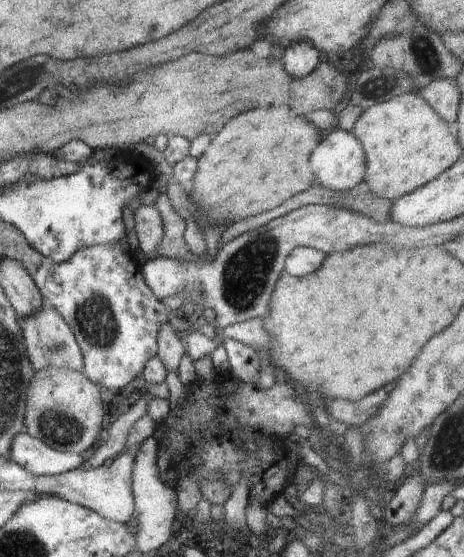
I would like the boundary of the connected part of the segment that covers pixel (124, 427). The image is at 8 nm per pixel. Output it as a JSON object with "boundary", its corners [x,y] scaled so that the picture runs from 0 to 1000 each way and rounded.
{"boundary":[[[297,720],[276,741],[259,745],[259,749],[241,759],[237,770],[233,770],[233,788],[198,813],[198,819],[181,831],[181,837],[220,837],[228,824],[246,822],[261,811],[272,810],[272,792],[276,792],[276,781],[280,781],[284,763],[315,741],[317,725],[310,724],[310,720]]]}

